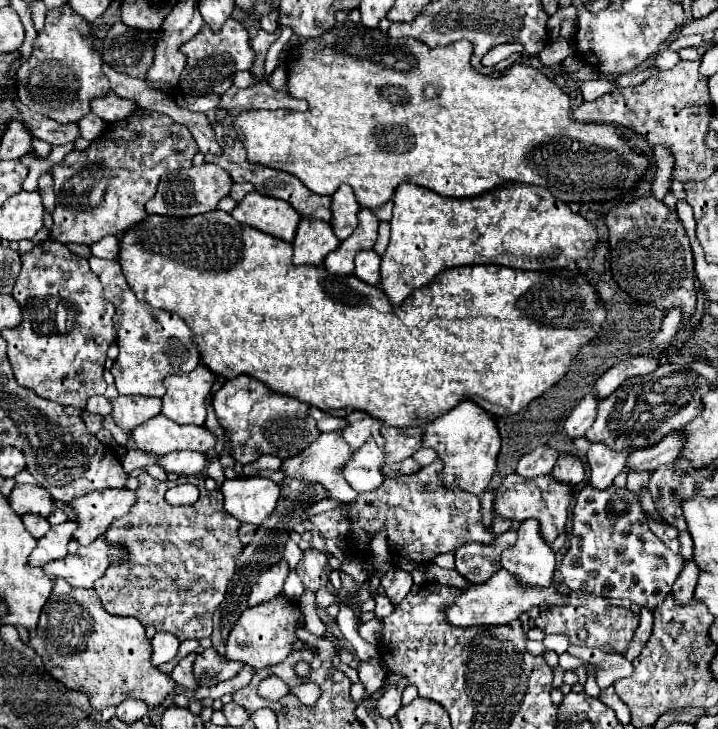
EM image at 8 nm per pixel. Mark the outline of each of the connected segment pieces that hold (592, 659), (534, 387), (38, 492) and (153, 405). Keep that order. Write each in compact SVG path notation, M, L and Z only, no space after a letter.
M570 644L566 652L570 656L576 656L576 658L584 660L586 664L594 664L596 666L596 684L602 690L612 686L616 680L632 676L632 672L634 672L634 666L626 658L622 658L618 654L602 652L598 648L586 648L586 646Z
M214 210L190 218L164 218L164 216L148 216L146 220L138 222L134 230L128 230L120 240L120 256L118 262L122 266L122 272L132 286L134 294L148 302L152 308L160 308L166 312L174 312L180 316L190 330L194 330L194 340L200 350L202 362L210 368L212 374L218 374L222 378L234 378L238 374L250 374L262 382L266 382L272 390L278 390L280 394L288 394L294 398L300 398L300 402L306 402L310 406L322 408L324 412L332 416L346 416L348 412L362 410L370 414L372 418L380 420L384 426L394 428L410 428L418 426L424 428L434 418L446 414L462 400L472 400L480 408L484 408L494 418L506 418L512 414L518 414L524 406L528 406L532 400L540 398L548 388L558 384L564 374L570 370L570 366L576 360L576 354L582 346L598 338L602 324L606 322L606 304L594 294L594 286L586 278L584 272L580 272L578 266L562 268L560 272L526 272L526 270L514 270L504 266L462 266L462 268L450 268L438 274L428 286L416 290L416 298L406 300L400 308L394 308L384 298L384 292L376 286L368 286L366 282L358 280L354 274L350 276L334 276L328 274L324 266L294 266L290 262L292 258L292 246L288 242L282 242L280 238L270 238L270 234L262 234L260 230L254 230L250 226L240 226L230 218L228 212Z
M16 484L14 490L8 496L10 508L16 514L38 514L38 516L48 516L56 506L52 504L50 494L46 494L46 490L42 490L40 486L32 486L32 484Z
M118 396L112 402L112 420L122 430L134 430L134 426L140 426L142 422L150 420L154 414L160 414L160 398L148 398L148 396Z

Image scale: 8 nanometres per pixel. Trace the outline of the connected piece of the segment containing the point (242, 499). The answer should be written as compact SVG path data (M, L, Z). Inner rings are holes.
M238 476L224 480L224 510L238 522L260 526L274 510L280 488L266 476Z

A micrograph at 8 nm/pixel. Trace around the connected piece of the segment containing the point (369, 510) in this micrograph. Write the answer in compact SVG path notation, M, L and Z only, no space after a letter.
M434 460L428 466L422 466L418 472L400 478L386 478L380 488L356 496L354 502L348 502L350 508L350 530L348 538L354 542L352 550L356 554L370 554L370 540L386 528L386 540L390 554L396 558L408 558L416 564L432 562L438 554L454 552L456 548L478 542L494 542L494 532L488 530L480 520L478 496L466 494L460 490L446 490L438 482L442 474L442 462Z

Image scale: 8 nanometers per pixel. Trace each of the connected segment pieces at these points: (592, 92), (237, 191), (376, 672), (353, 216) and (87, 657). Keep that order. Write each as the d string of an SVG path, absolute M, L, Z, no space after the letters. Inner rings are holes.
M600 78L600 80L592 80L592 82L582 82L580 90L582 90L584 100L596 100L596 98L600 98L604 94L614 92L616 86L608 78Z
M244 182L244 184L232 184L230 196L238 202L238 200L242 200L246 194L250 194L250 192L254 192L254 186L248 184L248 182Z
M372 658L368 662L360 662L360 666L358 666L360 682L364 684L368 696L374 694L382 686L382 680L386 676L386 668L384 666L378 666L378 664L380 664L380 660L378 658Z
M342 184L332 196L332 228L340 240L346 240L358 226L358 212L360 204L356 202L354 190Z
M62 578L54 580L54 596L50 596L46 604L46 616L40 618L40 628L32 632L32 644L40 646L40 658L44 660L46 672L62 682L70 690L84 692L90 698L94 710L102 712L108 706L118 706L126 698L136 698L146 702L148 708L160 706L170 694L176 692L176 682L152 666L152 644L146 638L146 628L136 618L112 616L104 610L100 596L94 590L70 588Z

